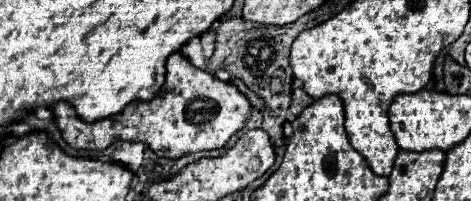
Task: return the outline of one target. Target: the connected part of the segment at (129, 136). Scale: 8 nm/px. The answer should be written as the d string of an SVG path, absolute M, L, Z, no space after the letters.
M181 52L167 60L165 90L151 102L131 102L123 114L99 122L83 122L67 102L53 108L63 140L77 150L105 150L113 142L145 142L161 158L181 158L193 152L223 148L249 120L253 106L247 96L233 84L221 82L213 74L195 68Z

